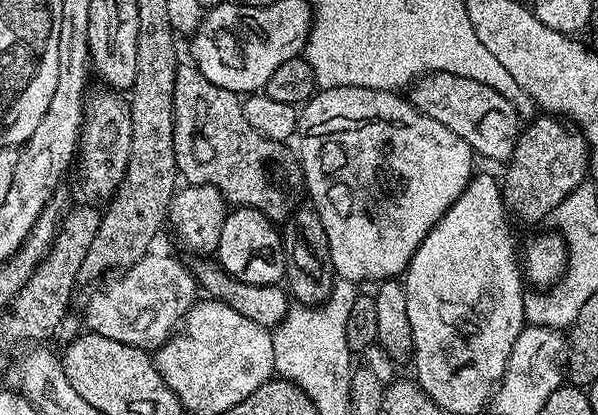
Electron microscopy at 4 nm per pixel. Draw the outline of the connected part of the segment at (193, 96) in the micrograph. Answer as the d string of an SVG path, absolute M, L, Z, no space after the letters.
M178 64L173 95L173 151L178 174L191 185L212 185L230 206L255 209L274 223L284 222L293 209L290 199L292 181L300 174L298 158L292 152L289 154L282 142L266 141L259 131L252 129L245 121L241 107L242 102L235 99L234 93L215 87L196 65Z

